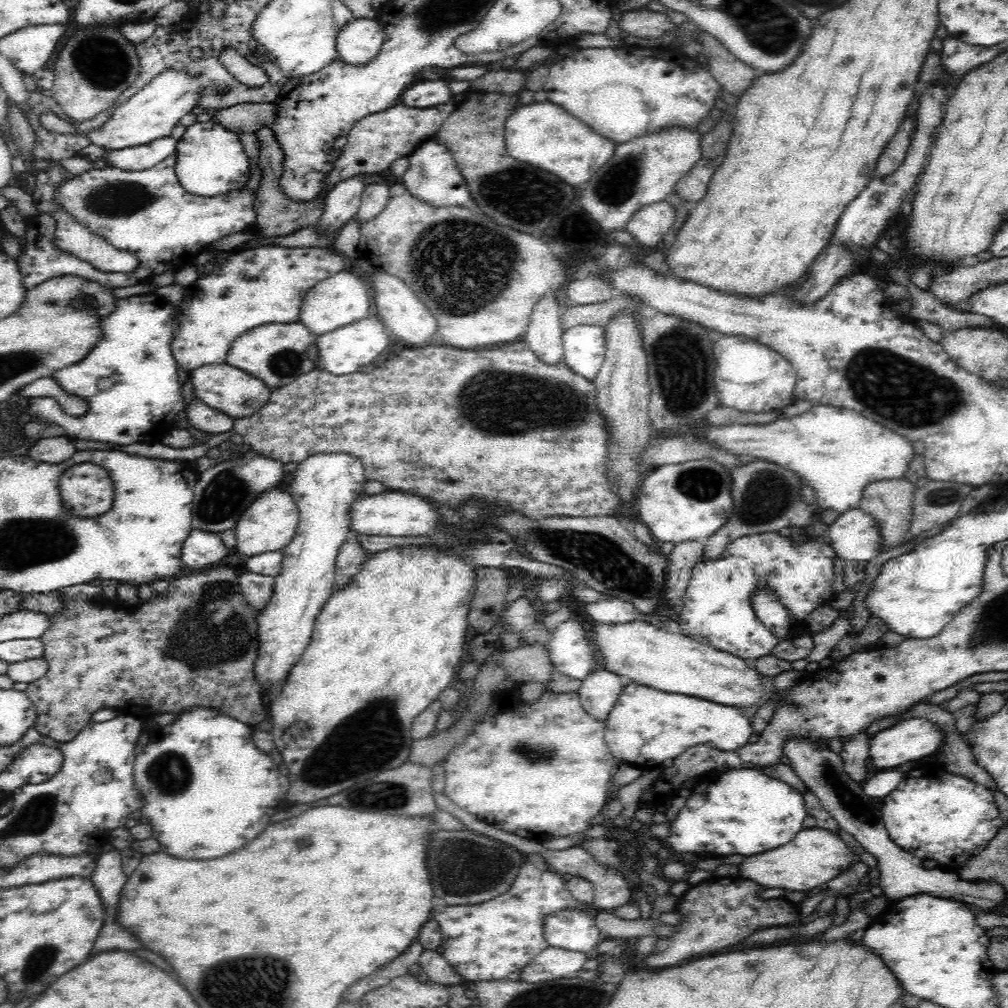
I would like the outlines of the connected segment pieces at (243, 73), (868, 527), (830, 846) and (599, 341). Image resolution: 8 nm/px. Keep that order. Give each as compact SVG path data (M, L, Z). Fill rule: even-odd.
M235 48L222 50L218 59L238 82L250 85L250 87L260 86L270 78L262 68L252 65L246 58L240 56Z
M859 508L848 510L828 526L829 544L842 560L867 563L882 550L880 530L872 515Z
M813 827L798 832L798 836L782 848L750 856L748 860L744 860L740 864L740 876L766 886L766 889L784 888L792 892L811 892L807 901L801 904L803 916L809 916L828 893L820 884L830 882L838 874L850 871L855 866L853 863L858 863L860 860L860 857L852 851L852 848L846 846L839 836L830 834L828 830Z
M578 325L563 332L563 363L593 383L604 362L605 331L600 326Z

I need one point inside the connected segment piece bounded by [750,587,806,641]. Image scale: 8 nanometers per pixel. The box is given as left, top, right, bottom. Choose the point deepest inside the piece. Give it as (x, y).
(770, 612)

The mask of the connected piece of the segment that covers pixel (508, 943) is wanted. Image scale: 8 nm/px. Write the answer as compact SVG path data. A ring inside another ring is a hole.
M525 862L520 866L514 882L506 892L487 901L469 905L437 905L433 907L431 916L438 921L442 933L442 954L450 963L452 969L462 976L466 982L492 981L506 979L510 972L521 970L538 953L548 948L548 943L542 933L543 920L547 914L558 909L576 909L591 915L594 910L591 905L576 900L565 887L565 881L560 874L551 869L541 872L534 865Z

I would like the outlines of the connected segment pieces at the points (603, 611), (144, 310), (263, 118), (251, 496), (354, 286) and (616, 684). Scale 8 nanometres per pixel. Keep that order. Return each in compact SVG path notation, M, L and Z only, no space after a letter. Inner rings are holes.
M606 598L600 602L586 604L585 611L600 624L626 624L639 618L636 606L618 598Z
M153 292L116 299L114 312L102 320L102 338L86 358L52 376L66 393L88 402L86 416L68 416L50 396L30 398L30 410L61 426L69 438L80 440L132 444L144 442L142 438L152 430L162 428L163 434L172 426L174 415L185 410L179 368L171 350L177 326L175 313L167 300ZM100 380L110 380L112 386L100 388Z
M242 103L218 110L212 122L235 133L254 134L260 127L272 128L276 123L274 103Z
M252 449L240 456L235 462L227 459L224 455L222 463L215 464L211 468L198 473L198 480L193 488L191 509L192 527L196 530L224 532L224 530L230 530L230 528L234 529L236 522L242 516L242 512L262 492L276 488L284 478L282 463L260 457L260 455L254 454Z
M337 272L322 282L318 282L304 296L299 322L306 325L306 328L318 338L366 318L368 310L372 307L371 290L360 272Z
M606 669L594 670L580 680L580 688L577 691L580 704L592 718L605 722L620 692L630 683L630 679Z

